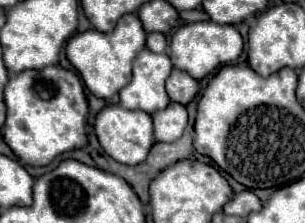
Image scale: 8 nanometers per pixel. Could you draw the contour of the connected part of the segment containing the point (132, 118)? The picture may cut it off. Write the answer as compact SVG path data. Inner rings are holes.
M106 105L94 123L94 131L98 135L98 141L102 149L116 161L126 163L126 165L138 165L146 159L152 143L154 143L154 131L152 131L152 121L146 111L128 111L122 109L120 105Z

